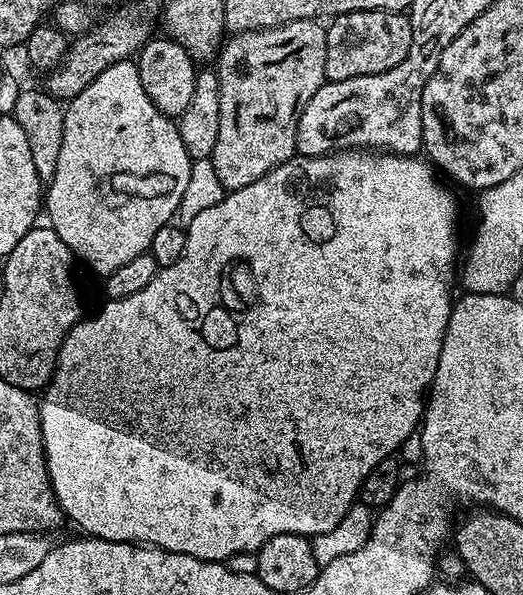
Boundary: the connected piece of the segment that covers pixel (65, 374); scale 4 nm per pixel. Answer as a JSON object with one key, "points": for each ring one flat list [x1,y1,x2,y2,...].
{"points":[[345,149,345,150,343,150,343,151,341,151,341,152,339,152,339,153,329,153,329,154,328,154,328,156,327,156,327,157,302,157,302,156,299,156,299,155,297,155,297,156,294,156,294,157,292,157,292,158,291,158,291,159,289,159,289,161,287,161,287,162,286,162,286,163,282,163,282,164,281,164,281,165,279,165,279,166,278,166,278,167,276,167,276,168,274,168,274,169,271,169,271,170,270,170,270,172,269,172,269,173,267,173,267,174,266,174,266,176,265,176,265,177,263,177,263,178,262,178,262,179,258,179,258,180,257,180,257,181,255,181,255,182,254,182,254,183,250,183,250,184,249,184,249,185,247,185,247,186,246,186,246,187,242,187,242,188,241,188,241,189,233,189,233,190,231,190,231,191,228,191,228,192,225,192,225,194,224,194,224,198,222,198,222,200,221,200,221,201,220,201,220,202,218,202,218,204,216,204,216,205,215,205,215,206,214,206,214,207,210,207,210,211,202,211,202,212,200,212,200,213,199,213,199,214,198,214,198,215,194,215,194,219,193,219,193,220,192,220,192,222,191,222,191,223,189,223,189,225,187,225,187,226,186,226,186,232,187,232,187,234,188,234,188,242,187,242,187,243,186,243,186,251,182,251,182,259,178,259,178,263,174,263,174,264,173,264,173,265,169,265,169,266,167,266,167,267,164,267,164,268,161,268,161,270,160,270,160,272,159,272,159,273,157,273,157,274,156,274,156,278,154,278,154,279,153,279,153,281,152,281,152,282,151,282,151,283,150,283,150,287,146,287,146,288,145,288,145,289,143,289,143,290,142,290,142,291,137,291,137,292,136,292,136,293,135,293,135,295,126,295,126,299,122,299,122,300,121,300,121,301,109,301,109,300,105,300,105,301,104,301,104,302,103,302,103,304,104,304,104,306,102,306,102,307,101,307,101,309,100,309,100,310,98,310,98,311,97,311,97,313,96,313,96,314,94,314,94,315,93,315,93,317,91,317,91,315,88,315,88,316,85,316,85,317,84,317,84,318,83,318,83,319,82,319,82,320,80,320,80,321,79,321,79,323,78,323,78,324,77,324,77,325,75,325,75,327,74,327,74,328,72,328,72,329,71,329,71,330,70,330,70,331,69,331,69,332,68,332,68,334,67,334,67,335,66,335,66,339,65,339,65,340,64,340,64,342,63,342,63,343,62,343,62,347,61,347,61,348,60,348,60,354,59,354,59,355,58,355,58,359,57,359,57,360,56,360,56,369,55,369,55,370,54,370,54,371,53,371,53,372,52,372,52,379,51,379,51,381,49,381,49,382,48,382,48,384,47,384,47,386,46,386,46,388,45,388,45,389,44,389,44,390,43,390,43,393,42,393,42,396,44,396,44,398,43,398,43,397,42,397,42,396,41,396,41,397,40,397,40,398,39,398,39,401,38,401,38,404,39,404,39,407,40,407,40,422,41,422,41,423,42,423,42,443,43,443,43,444,44,444,44,465,45,465,45,467,46,467,46,468,47,468,47,469,48,469,48,482,49,482,49,483,51,483,51,485,52,485,52,490,53,490,53,491,54,491,54,495,55,495,55,496,56,496,56,501,57,501,57,502,58,502,58,504,59,504,59,505,60,505,60,511,61,511,61,514,63,514,63,516,64,516,64,517,65,517,65,518,67,518,67,520,68,520,68,517,69,517,69,519,70,519,70,520,72,520,72,521,73,521,73,523,74,523,74,524,76,524,76,525,77,525,77,527,78,527,78,528,80,528,80,530,79,530,79,532,80,532,80,533,81,533,81,534,84,534,84,535,87,535,87,536,89,536,89,537,97,537,97,538,98,538,98,539,106,539,106,540,107,540,107,541,130,541,130,542,133,542,133,543,135,543,135,544,138,544,138,545,154,545,154,546,156,546,156,548,157,548,157,549,165,549,165,551,167,551,167,552,168,552,168,553,181,553,181,554,182,554,182,555,190,555,190,556,191,556,191,557,193,557,193,558,194,558,194,559,202,559,202,560,203,560,203,561,218,561,218,562,221,562,221,563,224,563,224,562,227,562,227,561,228,561,228,560,229,560,229,559,228,559,228,558,227,558,227,557,236,557,236,556,238,556,238,555,239,555,239,553,248,553,248,555,252,555,252,554,255,554,255,552,256,552,256,550,258,550,258,549,260,549,260,548,261,548,261,547,263,547,263,545,265,545,265,543,266,543,266,542,267,542,267,541,269,541,269,540,270,540,270,539,274,539,274,535,278,535,278,534,279,534,279,533,297,533,297,534,298,534,298,535,302,535,302,536,303,536,303,537,307,537,307,538,309,538,309,539,311,539,311,538,313,538,313,537,317,537,317,536,318,536,318,535,319,535,319,534,320,534,320,533,325,533,325,532,326,532,326,531,330,531,330,530,331,530,331,528,333,528,333,527,334,527,334,526,335,526,335,525,336,525,336,524,337,524,337,523,338,523,338,522,339,522,339,521,341,521,341,519,342,519,342,515,346,515,346,511,350,511,350,507,351,507,351,506,352,506,352,505,355,505,355,504,357,504,357,501,358,501,358,494,359,494,359,491,360,491,360,488,361,488,361,487,362,487,362,483,363,483,363,482,364,482,364,480,365,480,365,479,366,479,366,475,370,475,370,471,374,471,374,467,378,467,378,463,382,463,382,459,386,459,386,458,387,458,387,457,390,457,390,456,393,456,393,454,395,454,395,453,396,453,396,452,397,452,397,451,396,451,396,450,395,450,395,449,396,449,396,448,398,448,398,447,399,447,399,445,404,445,404,444,406,444,406,443,407,443,407,441,408,441,408,436,410,436,410,435,411,435,411,433,412,433,412,436,413,436,413,434,415,434,415,433,416,433,416,432,417,432,417,429,418,429,418,426,419,426,419,425,420,425,420,424,421,424,421,421,422,421,422,418,423,418,423,415,424,415,424,406,425,406,425,404,426,404,426,394,427,394,427,392,428,392,428,390,429,390,429,388,430,388,430,386,431,386,431,383,432,383,432,380,433,380,433,379,434,379,434,375,435,375,435,374,436,374,436,372,437,372,437,371,438,371,438,355,442,355,442,343,443,343,443,342,444,342,444,336,445,336,445,335,446,335,446,327,447,327,447,326,448,326,448,320,449,320,449,319,450,319,450,315,451,315,451,314,452,314,452,306,453,306,453,304,454,304,454,296,453,296,453,297,452,297,452,281,453,281,453,285,454,285,454,282,455,282,455,281,456,281,456,280,457,280,457,277,458,277,458,265,457,265,457,261,456,261,456,220,458,220,458,219,459,219,459,217,460,217,460,209,459,209,459,207,458,207,458,206,456,206,456,197,455,197,455,195,454,195,454,194,452,194,452,193,451,193,451,191,450,191,450,190,448,190,448,189,447,189,447,187,446,187,446,186,444,186,444,185,443,185,443,183,444,183,444,184,445,184,445,182,444,182,444,181,443,181,443,180,441,180,441,178,440,178,440,177,439,177,439,176,438,176,438,173,437,173,437,170,436,170,436,169,435,169,435,168,434,168,434,166,433,166,433,164,432,164,432,162,431,162,431,161,429,161,429,160,427,160,427,159,425,159,425,158,424,158,424,157,423,157,423,156,420,156,420,155,401,155,401,154,399,154,399,153,393,153,393,152,391,152,391,151,361,151,361,150,358,150,358,149]]}

